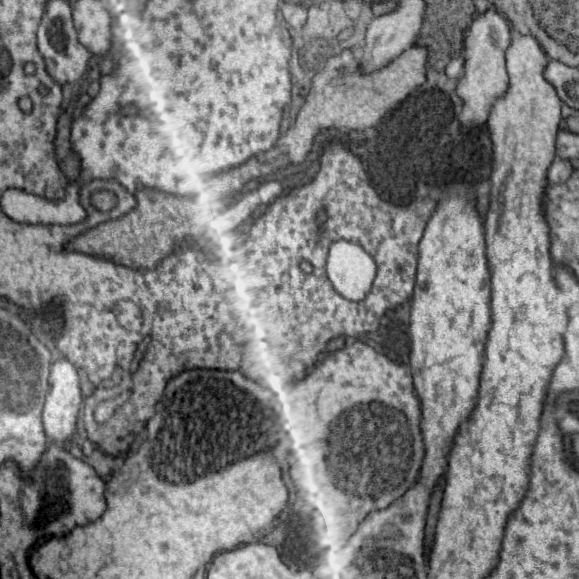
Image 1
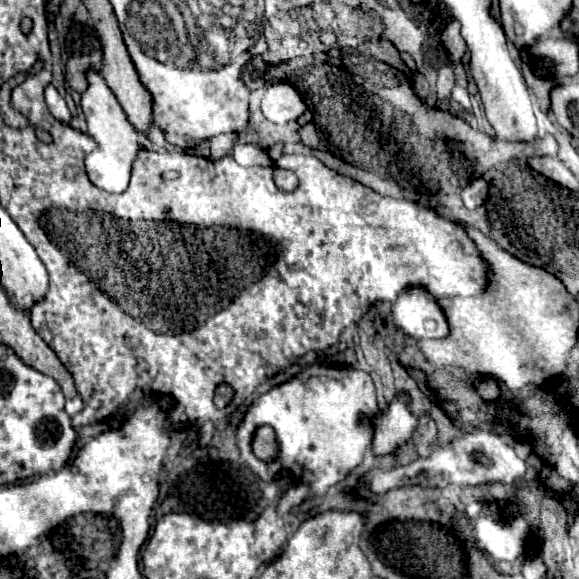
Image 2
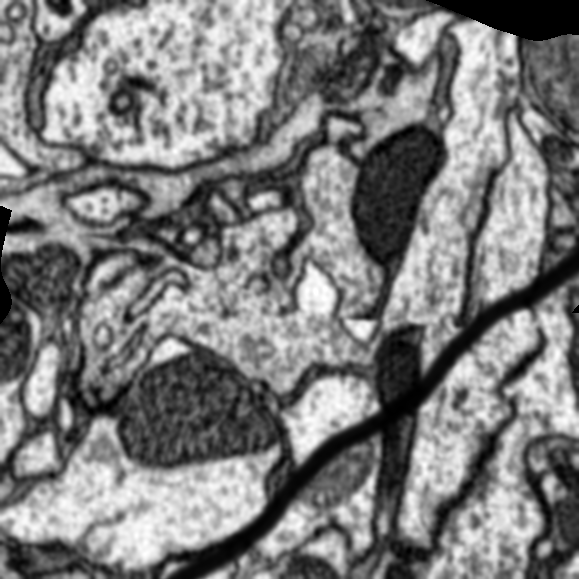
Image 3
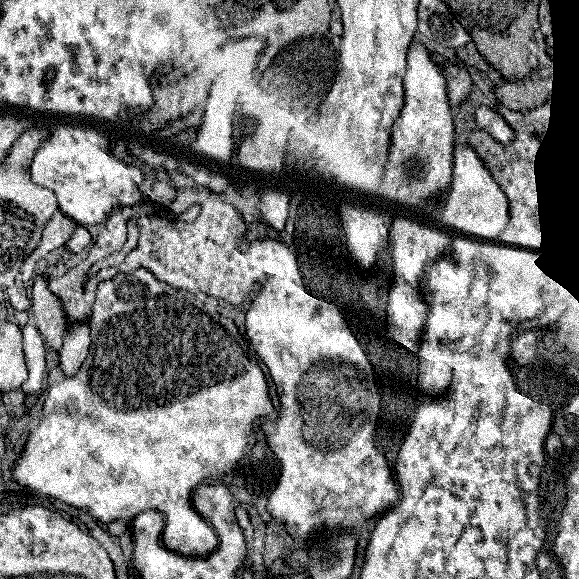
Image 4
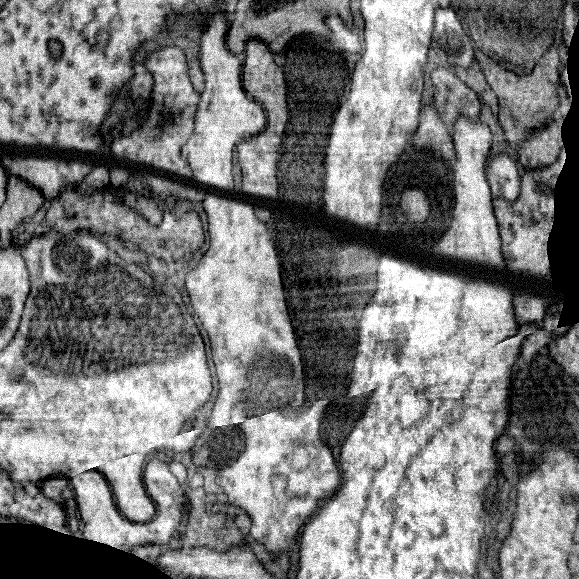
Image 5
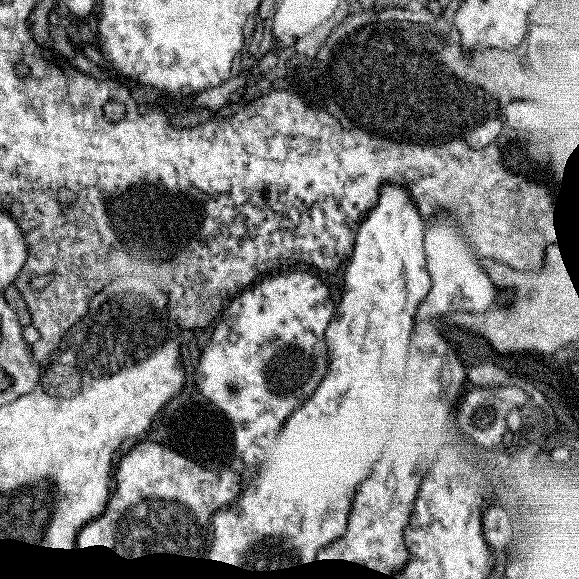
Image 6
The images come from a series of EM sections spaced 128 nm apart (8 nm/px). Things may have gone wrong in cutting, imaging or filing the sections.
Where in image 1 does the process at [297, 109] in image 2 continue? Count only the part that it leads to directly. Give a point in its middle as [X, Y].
[389, 35]

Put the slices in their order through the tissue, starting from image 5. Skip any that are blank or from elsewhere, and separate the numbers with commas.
5, 4, 3, 1, 6, 2

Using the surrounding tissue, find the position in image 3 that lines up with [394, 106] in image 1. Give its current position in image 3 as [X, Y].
[388, 141]

